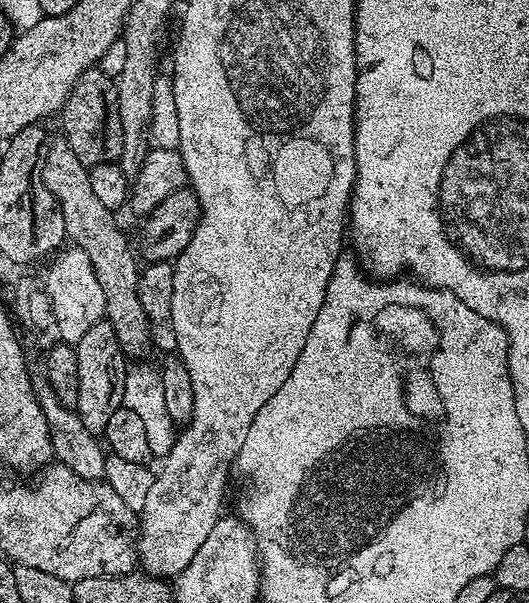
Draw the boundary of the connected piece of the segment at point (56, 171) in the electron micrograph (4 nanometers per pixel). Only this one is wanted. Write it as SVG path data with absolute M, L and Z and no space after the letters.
M63 139L54 141L47 146L42 158L40 167L42 179L62 211L67 240L74 243L75 248L86 251L86 255L90 255L94 275L98 275L98 284L102 287L104 316L114 327L114 335L122 351L129 358L136 357L139 353L150 349L152 332L136 290L141 266L136 265L138 257L134 252L133 242L131 245L127 235L116 226L117 214L113 210L102 207L102 202L94 195L90 187L89 166L83 165L78 155L70 151L67 141Z

